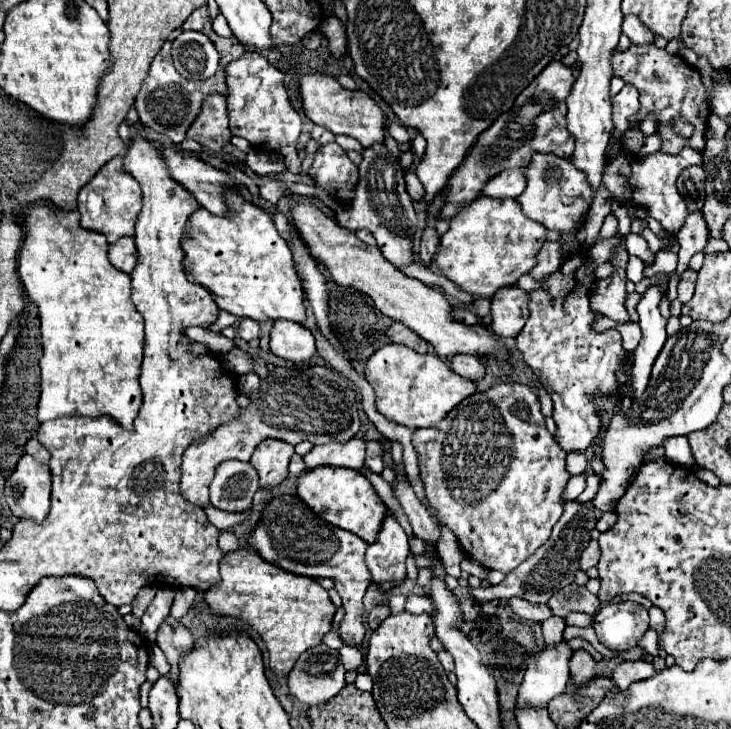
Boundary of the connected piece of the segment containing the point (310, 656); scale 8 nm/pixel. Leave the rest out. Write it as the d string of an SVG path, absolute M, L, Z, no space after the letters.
M327 645L307 649L289 673L289 691L301 703L323 705L345 687L341 655Z

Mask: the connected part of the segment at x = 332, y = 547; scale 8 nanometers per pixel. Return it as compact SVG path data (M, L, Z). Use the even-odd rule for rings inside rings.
M283 493L273 497L265 509L261 511L259 523L249 533L249 545L259 551L259 555L297 575L307 577L329 577L335 581L335 589L343 599L345 607L345 619L341 623L341 639L343 643L361 647L365 637L363 627L363 595L367 587L371 585L371 573L367 573L367 565L363 561L367 543L353 535L351 531L343 531L341 527L335 527L321 517L315 515L315 511L299 499L295 493Z

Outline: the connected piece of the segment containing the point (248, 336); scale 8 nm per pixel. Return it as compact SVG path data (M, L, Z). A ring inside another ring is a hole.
M243 319L237 327L237 335L245 341L251 341L251 339L259 337L259 323L255 319Z

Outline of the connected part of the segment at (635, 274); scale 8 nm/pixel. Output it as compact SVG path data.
M631 255L627 263L627 279L633 283L639 283L643 279L643 267L645 267L643 261L637 255Z

